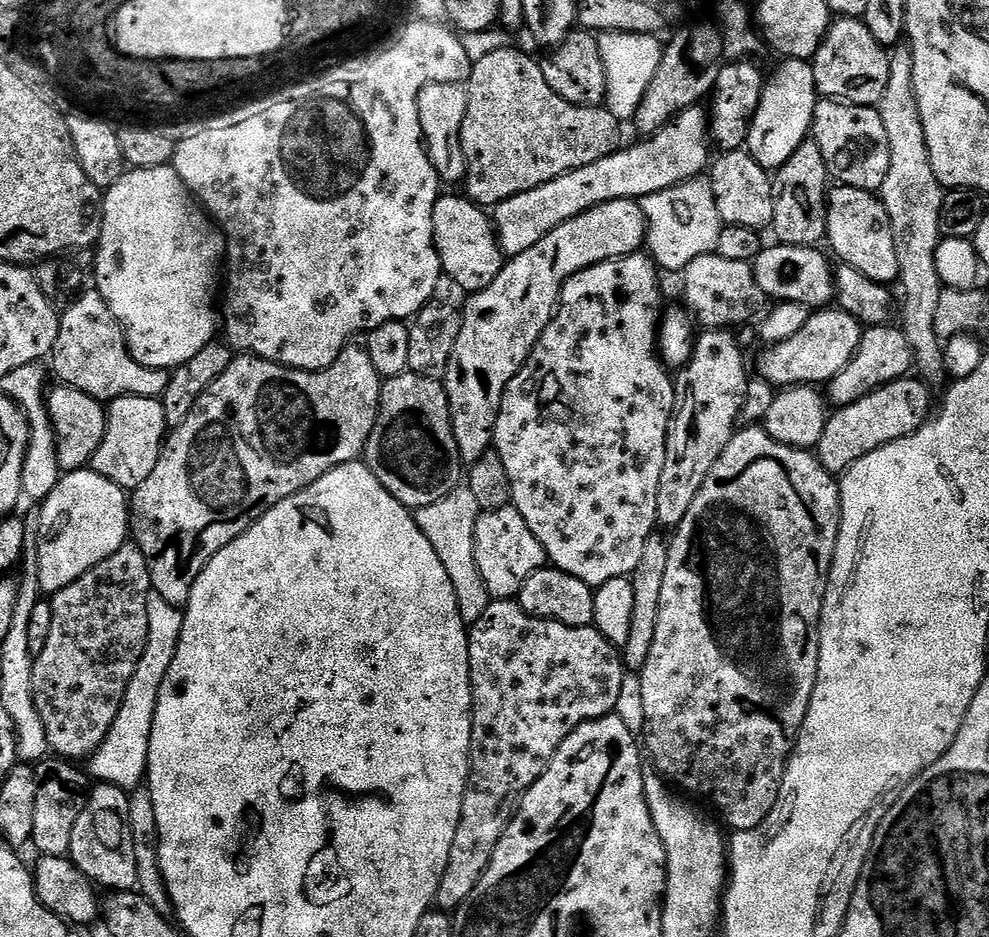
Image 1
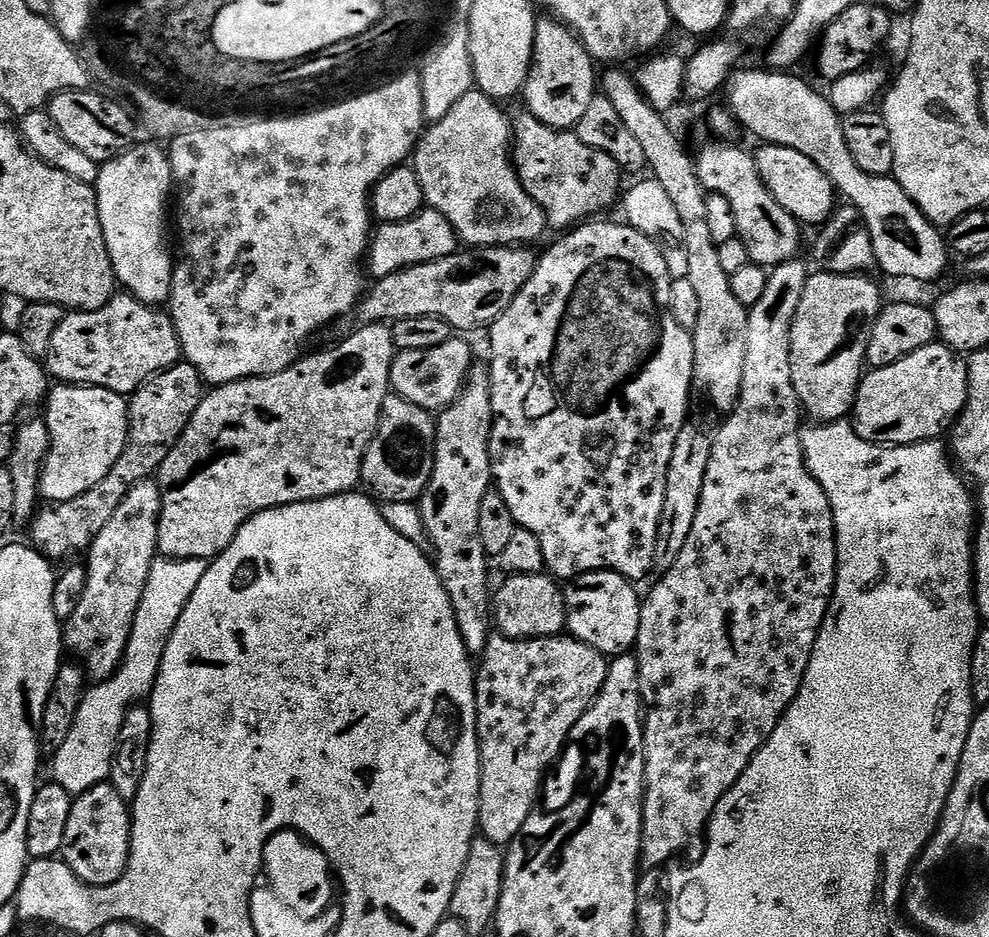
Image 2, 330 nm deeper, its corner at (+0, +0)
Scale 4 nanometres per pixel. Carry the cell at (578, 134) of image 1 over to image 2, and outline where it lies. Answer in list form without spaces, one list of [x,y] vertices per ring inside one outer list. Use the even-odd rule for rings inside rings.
[[[521,110],[515,117],[511,117],[512,146],[510,159],[516,170],[516,177],[520,179],[520,185],[538,202],[538,206],[544,212],[544,218],[549,229],[564,228],[560,230],[572,230],[581,222],[589,218],[596,218],[599,212],[604,212],[612,203],[619,201],[622,196],[620,188],[620,175],[622,169],[610,154],[602,154],[602,150],[594,150],[594,146],[586,146],[576,136],[575,131],[561,130],[546,126],[534,114],[527,110]]]

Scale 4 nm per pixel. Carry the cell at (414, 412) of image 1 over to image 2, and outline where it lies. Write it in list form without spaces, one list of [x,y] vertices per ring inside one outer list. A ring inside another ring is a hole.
[[[389,394],[382,402],[376,433],[360,467],[363,487],[384,504],[416,504],[430,482],[435,461],[436,420],[433,413],[422,406],[414,406],[414,402],[406,402],[406,398]]]

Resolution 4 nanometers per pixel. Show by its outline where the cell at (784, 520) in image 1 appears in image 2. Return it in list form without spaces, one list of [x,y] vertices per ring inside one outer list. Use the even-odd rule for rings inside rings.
[[[800,258],[787,260],[768,272],[768,281],[754,306],[748,309],[746,322],[746,362],[742,365],[742,386],[740,401],[731,412],[723,417],[724,425],[712,436],[710,466],[706,466],[706,482],[702,482],[702,498],[698,502],[698,514],[694,514],[694,526],[690,526],[690,538],[678,554],[678,562],[659,577],[660,581],[643,597],[640,606],[640,625],[634,655],[640,675],[640,699],[646,711],[644,722],[644,817],[642,818],[642,846],[640,862],[645,869],[663,869],[667,860],[672,860],[684,844],[703,833],[712,819],[714,810],[729,788],[742,778],[746,766],[758,754],[758,750],[774,734],[784,711],[792,705],[804,681],[804,675],[814,650],[814,642],[820,633],[822,622],[828,613],[828,602],[836,585],[836,531],[830,502],[820,483],[810,474],[804,464],[800,445],[802,409],[800,399],[794,390],[794,378],[790,378],[790,334],[798,302],[802,302],[802,290],[810,268]]]

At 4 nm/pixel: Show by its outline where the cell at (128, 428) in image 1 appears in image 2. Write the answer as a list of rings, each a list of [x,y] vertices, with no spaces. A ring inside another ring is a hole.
[[[57,383],[46,397],[47,404],[46,419],[50,446],[44,453],[44,465],[38,477],[38,487],[45,501],[58,505],[78,498],[78,494],[86,494],[86,490],[98,486],[98,482],[102,482],[102,478],[106,478],[106,474],[114,470],[114,462],[118,462],[128,441],[128,400],[105,388]]]

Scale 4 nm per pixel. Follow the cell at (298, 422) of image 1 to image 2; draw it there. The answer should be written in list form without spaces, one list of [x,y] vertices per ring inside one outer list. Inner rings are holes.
[[[387,323],[366,324],[355,329],[353,336],[345,338],[341,344],[328,348],[325,352],[316,352],[313,356],[305,355],[286,370],[282,370],[273,376],[252,376],[249,380],[239,380],[233,384],[222,384],[213,387],[205,395],[203,402],[194,410],[194,418],[182,430],[180,440],[166,454],[158,473],[160,486],[160,521],[158,522],[158,546],[157,553],[169,560],[207,560],[216,559],[230,546],[230,542],[238,534],[238,530],[254,514],[265,512],[271,508],[281,508],[287,504],[301,504],[311,500],[321,500],[331,496],[341,496],[344,492],[351,492],[361,483],[360,467],[364,461],[366,450],[376,433],[376,427],[382,414],[382,402],[390,394],[390,370],[392,360],[396,357],[397,346],[392,337],[392,329]]]

